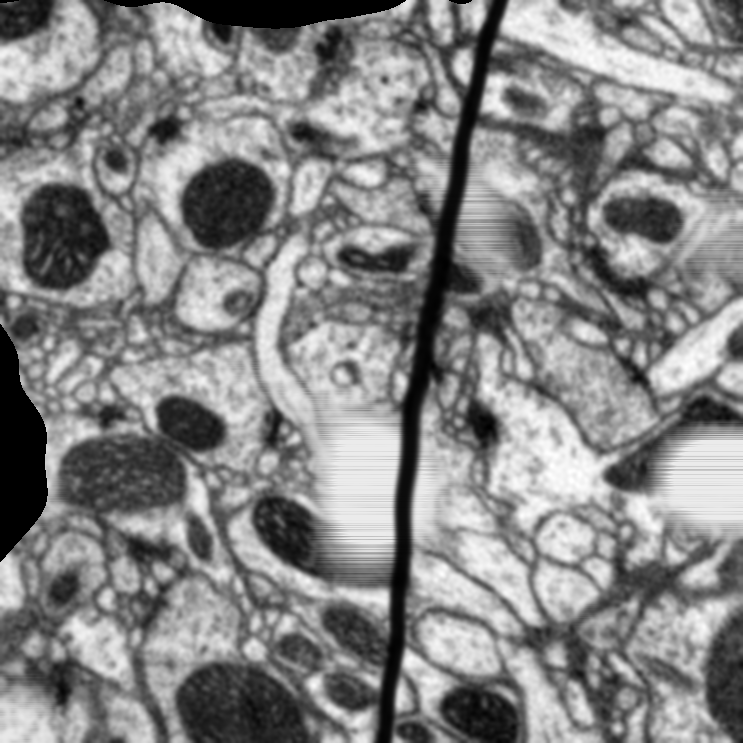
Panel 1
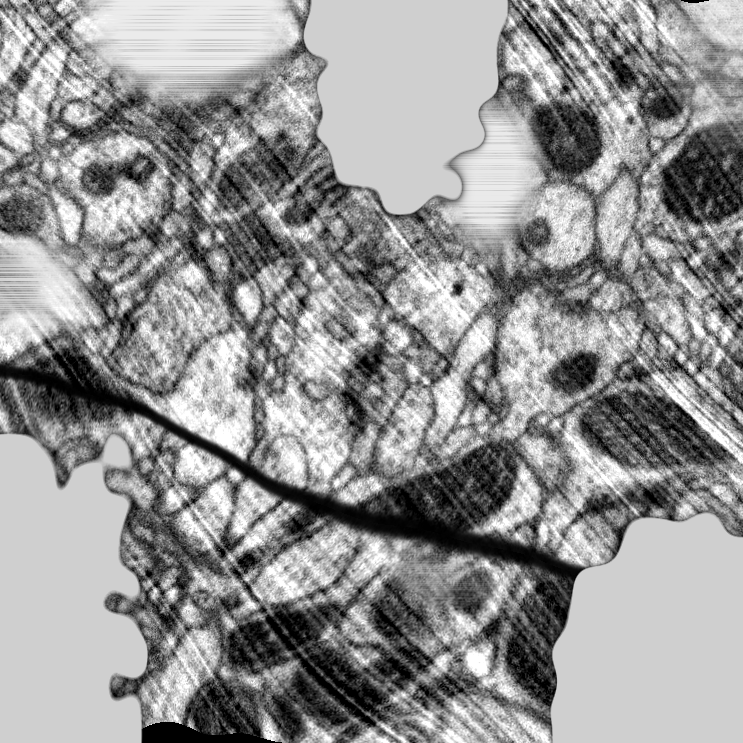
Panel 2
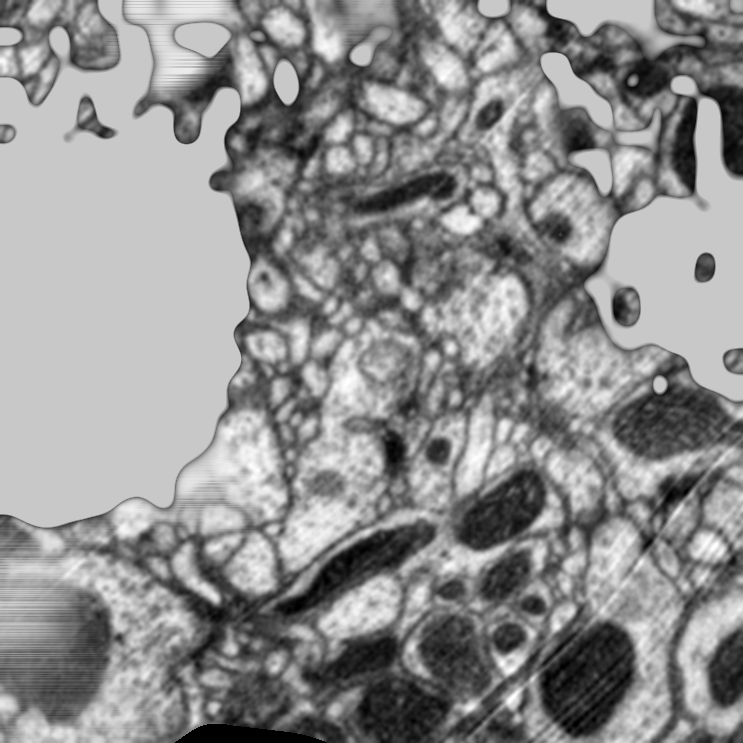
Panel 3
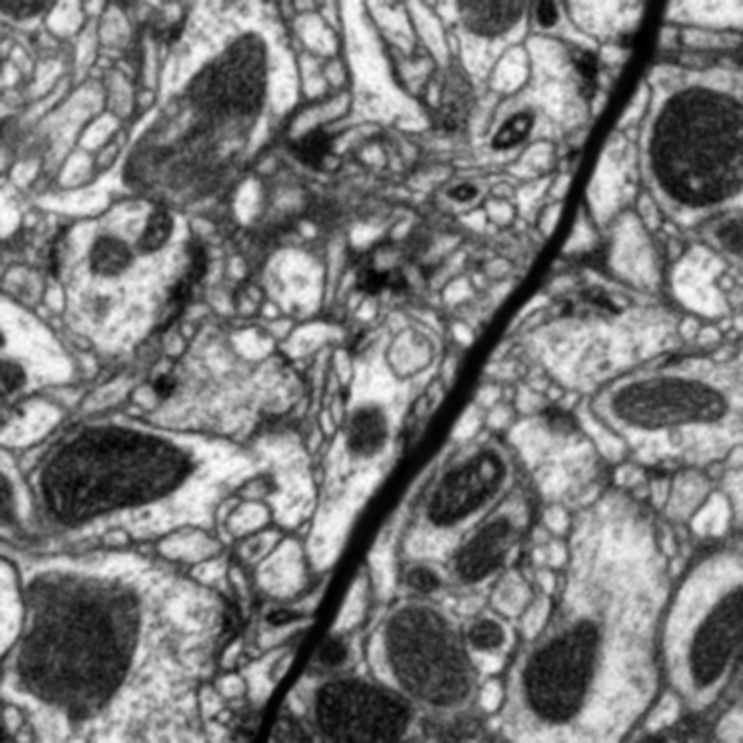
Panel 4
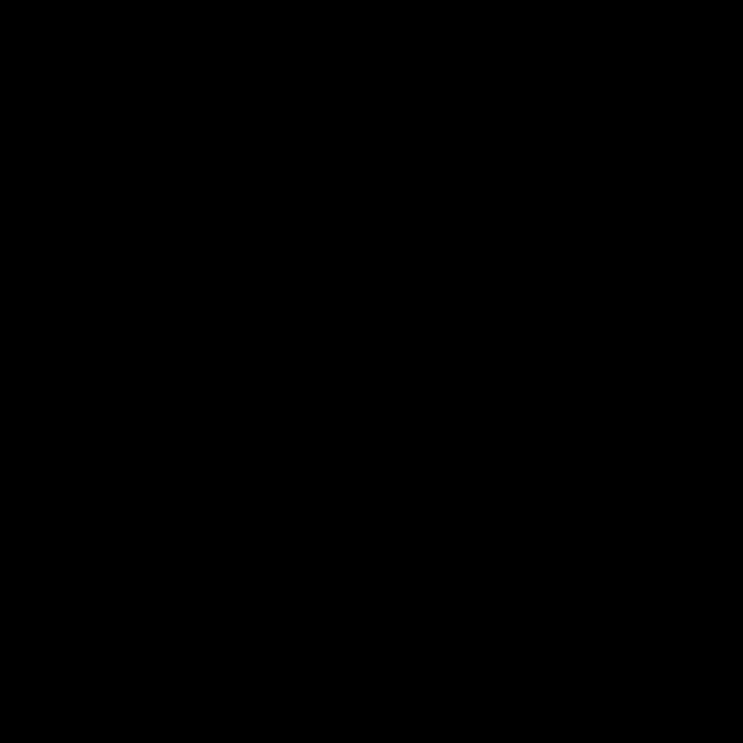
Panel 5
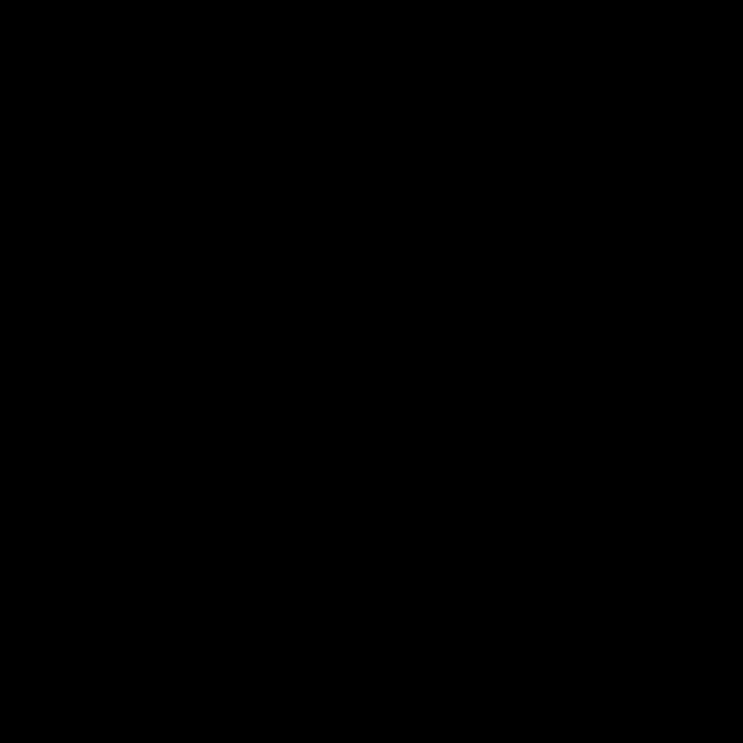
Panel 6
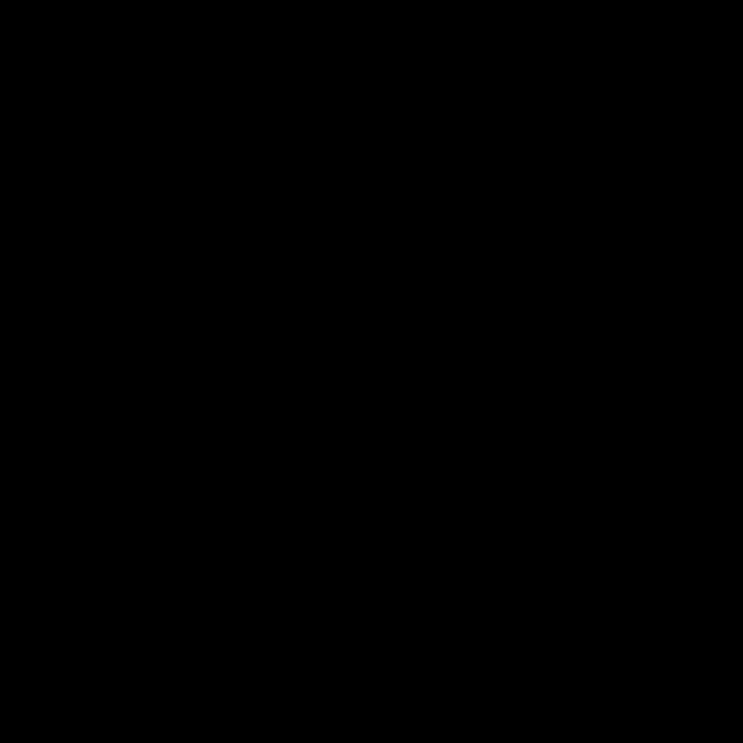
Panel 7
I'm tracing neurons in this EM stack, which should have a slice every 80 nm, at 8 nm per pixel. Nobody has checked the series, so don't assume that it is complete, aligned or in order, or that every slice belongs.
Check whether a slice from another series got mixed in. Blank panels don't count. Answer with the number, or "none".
none

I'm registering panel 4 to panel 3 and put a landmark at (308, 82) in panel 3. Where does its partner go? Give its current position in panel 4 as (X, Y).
(338, 87)

